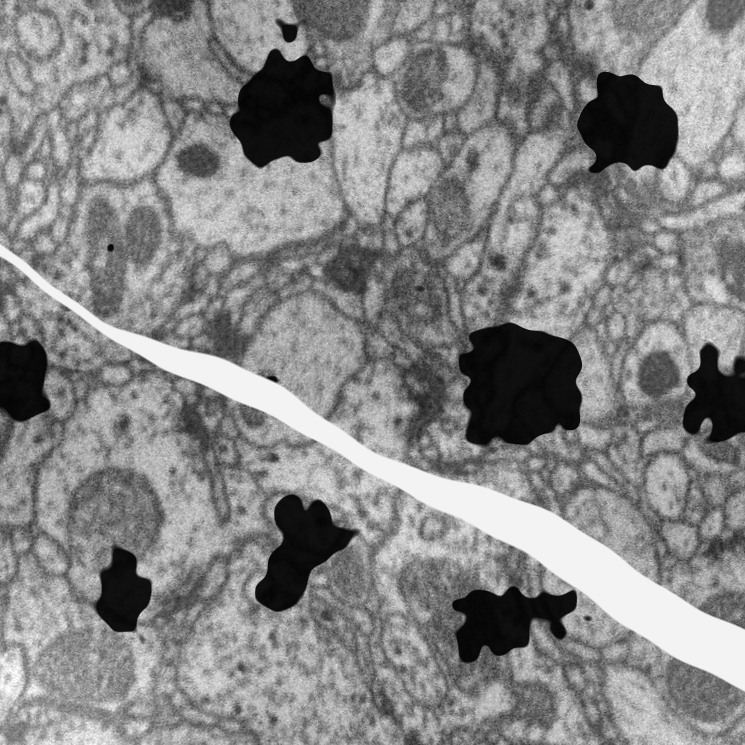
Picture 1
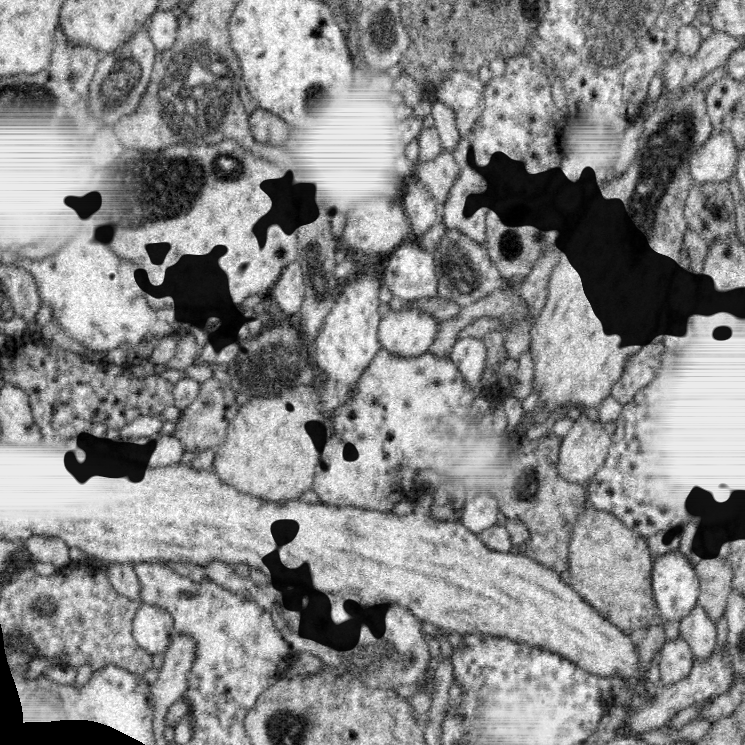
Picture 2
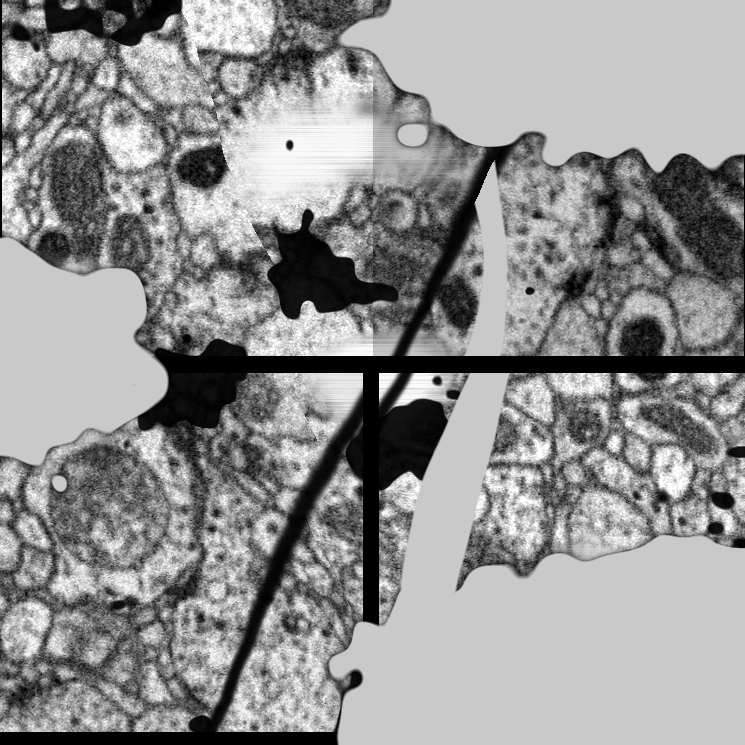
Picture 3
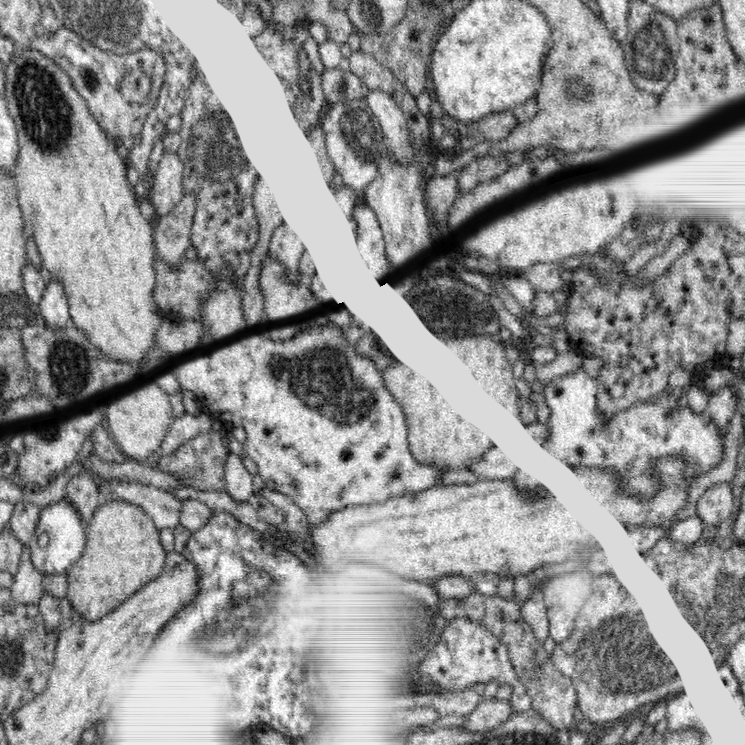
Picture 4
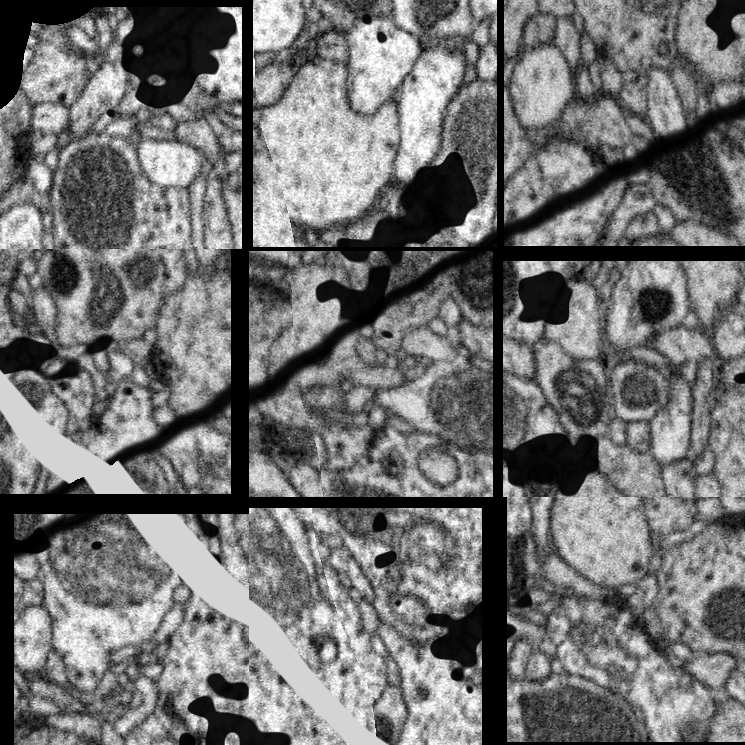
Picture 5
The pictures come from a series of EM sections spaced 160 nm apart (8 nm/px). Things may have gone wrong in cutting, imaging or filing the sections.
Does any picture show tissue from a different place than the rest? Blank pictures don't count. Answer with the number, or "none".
none

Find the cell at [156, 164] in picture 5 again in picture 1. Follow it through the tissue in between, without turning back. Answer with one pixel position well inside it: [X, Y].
[134, 139]

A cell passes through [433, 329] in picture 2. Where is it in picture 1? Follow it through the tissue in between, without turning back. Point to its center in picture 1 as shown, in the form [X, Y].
[458, 206]

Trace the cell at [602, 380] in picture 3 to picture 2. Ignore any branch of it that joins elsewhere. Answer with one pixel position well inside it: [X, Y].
[585, 449]

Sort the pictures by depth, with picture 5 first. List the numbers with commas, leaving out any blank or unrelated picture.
5, 3, 1, 4, 2

